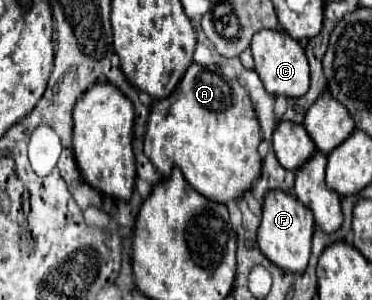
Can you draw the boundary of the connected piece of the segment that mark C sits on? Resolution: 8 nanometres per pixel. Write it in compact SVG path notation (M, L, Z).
M260 31L252 39L252 53L256 63L256 73L260 75L264 87L272 95L284 95L284 97L302 97L310 87L310 69L304 55L302 45L292 39L284 31Z

